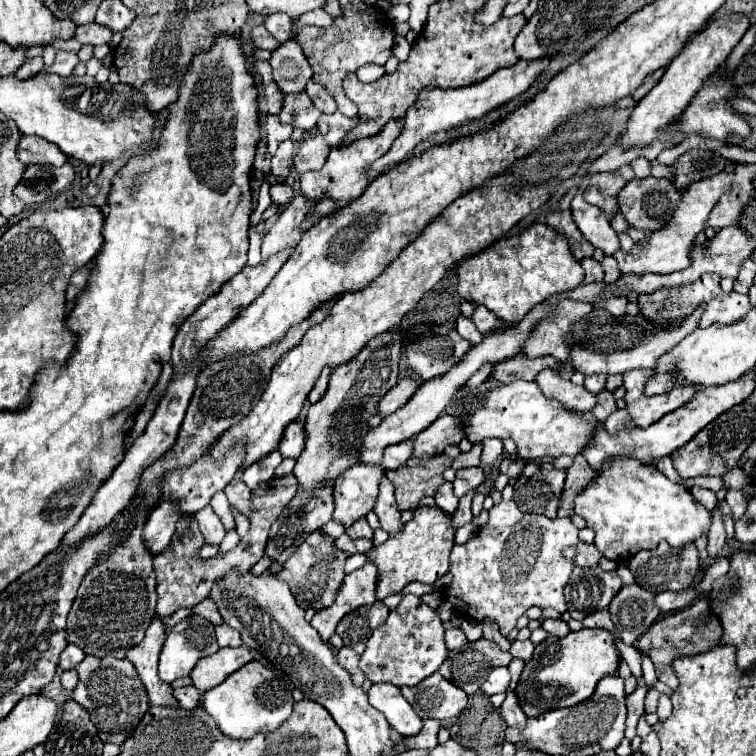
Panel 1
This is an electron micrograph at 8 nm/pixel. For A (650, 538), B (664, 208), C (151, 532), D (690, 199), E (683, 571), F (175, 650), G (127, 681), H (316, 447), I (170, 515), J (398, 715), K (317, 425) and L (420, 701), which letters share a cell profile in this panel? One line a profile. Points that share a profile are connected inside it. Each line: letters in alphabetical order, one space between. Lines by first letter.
A
B
C I
D
E
F
G
H K
J
L

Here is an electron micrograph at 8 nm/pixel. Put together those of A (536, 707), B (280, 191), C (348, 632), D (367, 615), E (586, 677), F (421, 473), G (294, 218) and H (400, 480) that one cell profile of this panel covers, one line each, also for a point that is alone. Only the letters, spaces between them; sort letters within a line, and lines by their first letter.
A E
B
C D
F H
G

